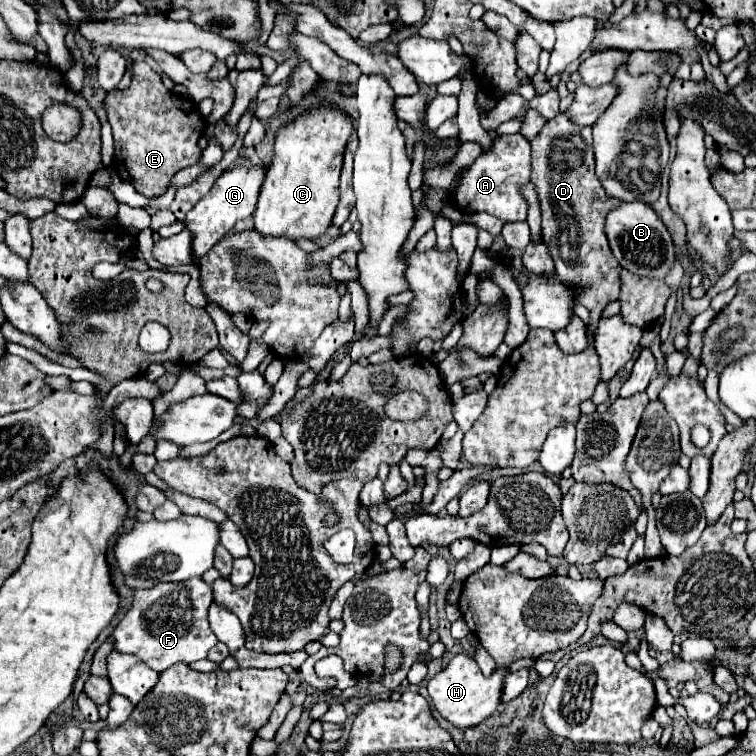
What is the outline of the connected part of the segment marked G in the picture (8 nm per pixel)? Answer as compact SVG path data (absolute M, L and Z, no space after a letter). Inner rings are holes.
M252 162L240 164L228 172L224 172L216 184L210 188L210 192L186 214L184 224L194 234L194 258L198 262L200 256L204 256L224 234L228 234L238 220L244 220L252 216L258 200L258 190L264 182L264 172L268 166L256 166Z

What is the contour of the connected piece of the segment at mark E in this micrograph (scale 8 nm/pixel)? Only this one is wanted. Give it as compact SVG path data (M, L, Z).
M146 62L132 64L132 74L132 84L126 90L114 90L104 100L116 146L112 166L116 166L122 180L132 182L136 192L152 198L166 192L170 178L178 170L198 162L202 154L198 140L206 130L206 122L198 106L190 98L168 90L162 76Z

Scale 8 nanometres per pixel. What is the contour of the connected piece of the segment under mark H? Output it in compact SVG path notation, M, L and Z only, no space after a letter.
M456 654L446 664L446 668L442 668L436 676L428 680L428 694L432 698L434 708L442 714L442 718L450 720L458 728L468 728L468 726L480 724L498 708L502 700L502 690L504 690L504 678L508 674L510 674L510 668L498 666L494 674L486 678L472 656Z

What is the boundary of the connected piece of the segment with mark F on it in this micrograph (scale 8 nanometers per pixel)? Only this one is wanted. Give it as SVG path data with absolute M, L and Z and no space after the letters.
M192 578L176 584L156 584L146 590L136 590L134 604L126 616L118 622L112 632L114 650L120 654L134 654L146 662L158 674L176 662L196 662L208 656L208 650L214 646L214 632L208 626L208 608L212 604L212 586L202 578Z

